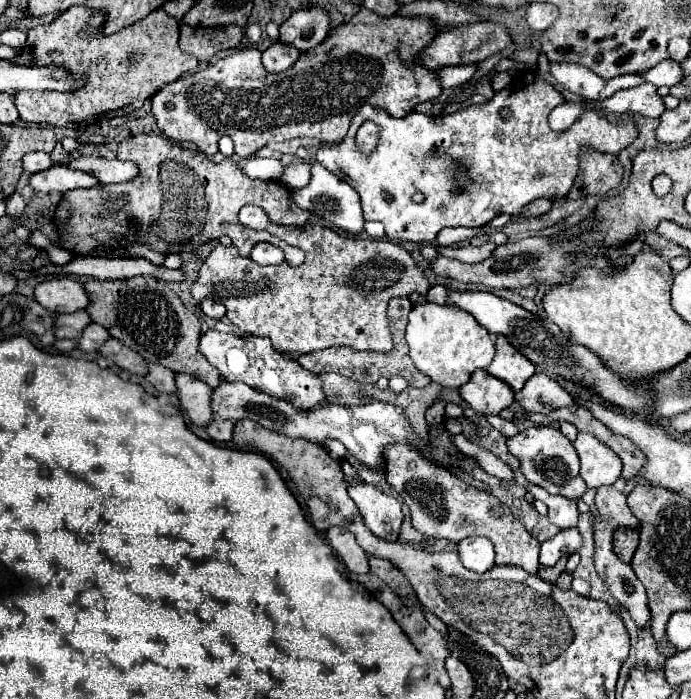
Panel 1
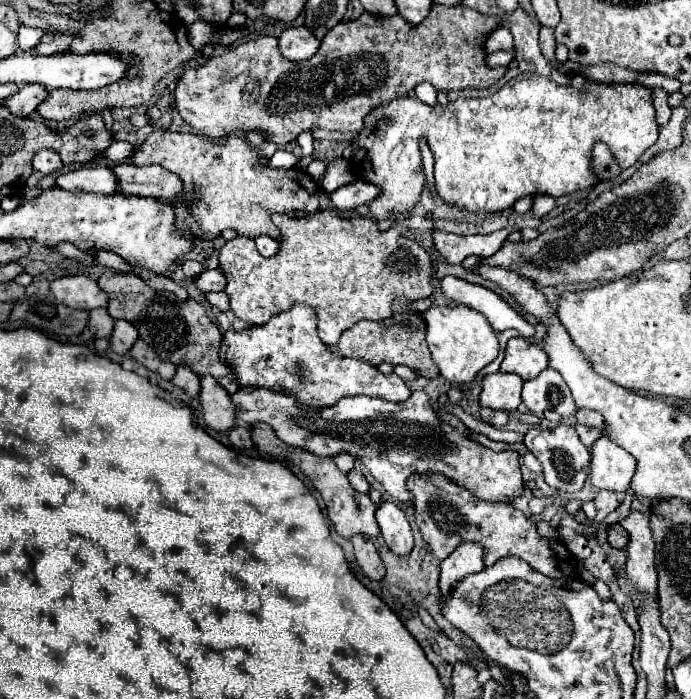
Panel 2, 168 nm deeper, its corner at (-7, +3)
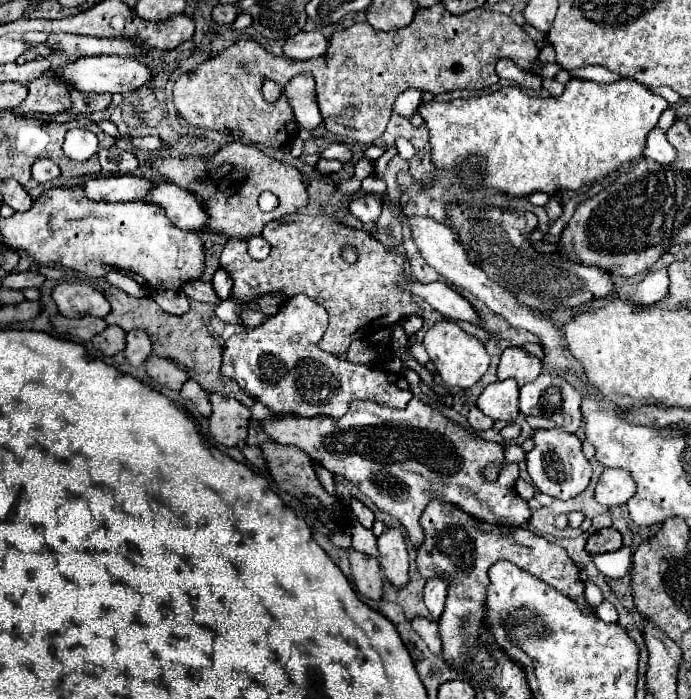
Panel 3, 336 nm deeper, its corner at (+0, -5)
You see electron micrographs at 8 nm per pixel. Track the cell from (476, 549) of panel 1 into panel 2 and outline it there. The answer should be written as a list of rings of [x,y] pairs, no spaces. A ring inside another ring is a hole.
[[[462,542],[446,560],[440,562],[440,590],[450,588],[466,574],[484,570],[484,548],[474,542]]]

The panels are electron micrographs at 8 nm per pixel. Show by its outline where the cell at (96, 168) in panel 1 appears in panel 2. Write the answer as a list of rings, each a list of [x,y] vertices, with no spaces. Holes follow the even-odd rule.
[[[128,162],[112,166],[118,178],[118,194],[126,196],[152,196],[158,200],[170,200],[182,192],[182,182],[178,176],[170,174],[162,166],[134,166]]]

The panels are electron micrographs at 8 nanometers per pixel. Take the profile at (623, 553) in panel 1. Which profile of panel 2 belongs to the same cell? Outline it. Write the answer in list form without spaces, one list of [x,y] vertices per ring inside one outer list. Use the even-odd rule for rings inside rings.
[[[612,524],[608,528],[608,544],[612,548],[626,548],[628,546],[628,532],[620,524]]]

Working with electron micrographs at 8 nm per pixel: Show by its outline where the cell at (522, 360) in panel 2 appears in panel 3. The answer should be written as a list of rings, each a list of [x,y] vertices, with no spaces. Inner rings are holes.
[[[507,348],[501,354],[501,362],[497,368],[497,378],[507,380],[515,378],[519,386],[533,382],[541,374],[541,360],[523,348]]]

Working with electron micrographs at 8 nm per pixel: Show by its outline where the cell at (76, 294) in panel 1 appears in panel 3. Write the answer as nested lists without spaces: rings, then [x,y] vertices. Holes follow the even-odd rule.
[[[63,282],[53,290],[53,300],[59,308],[59,314],[67,318],[79,318],[87,314],[105,318],[109,314],[109,302],[105,296],[87,284]]]

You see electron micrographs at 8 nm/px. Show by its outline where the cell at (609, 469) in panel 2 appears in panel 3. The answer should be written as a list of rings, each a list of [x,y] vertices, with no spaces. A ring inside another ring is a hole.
[[[605,468],[595,486],[595,500],[607,508],[625,504],[633,494],[635,494],[635,480],[627,470],[621,468]]]

